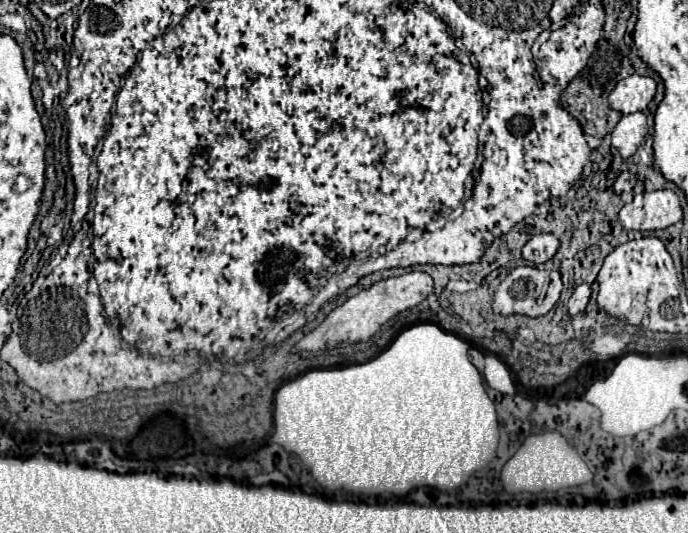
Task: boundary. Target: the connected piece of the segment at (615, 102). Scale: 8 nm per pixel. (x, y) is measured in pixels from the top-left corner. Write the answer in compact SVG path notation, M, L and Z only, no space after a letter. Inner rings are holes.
M631 74L617 82L613 92L609 92L609 106L621 114L631 112L645 112L647 104L655 96L655 80L649 76Z

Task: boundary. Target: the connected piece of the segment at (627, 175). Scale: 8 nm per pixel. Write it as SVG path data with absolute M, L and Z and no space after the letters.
M621 172L621 174L617 176L615 184L613 184L613 190L615 190L615 194L631 192L631 190L633 190L633 186L635 186L635 182L637 182L635 174L631 174L631 172Z

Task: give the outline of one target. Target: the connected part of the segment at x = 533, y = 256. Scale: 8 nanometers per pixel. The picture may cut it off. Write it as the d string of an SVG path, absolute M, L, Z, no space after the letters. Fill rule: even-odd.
M537 234L523 246L523 258L541 266L555 256L559 250L559 240L553 234Z

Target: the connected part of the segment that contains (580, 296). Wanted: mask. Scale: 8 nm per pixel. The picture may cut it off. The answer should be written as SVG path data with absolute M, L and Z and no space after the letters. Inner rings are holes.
M579 284L579 286L573 290L573 294L571 294L569 302L567 302L569 316L577 316L579 312L583 312L585 306L587 306L587 302L589 302L589 296L591 296L591 288L589 288L587 284Z

